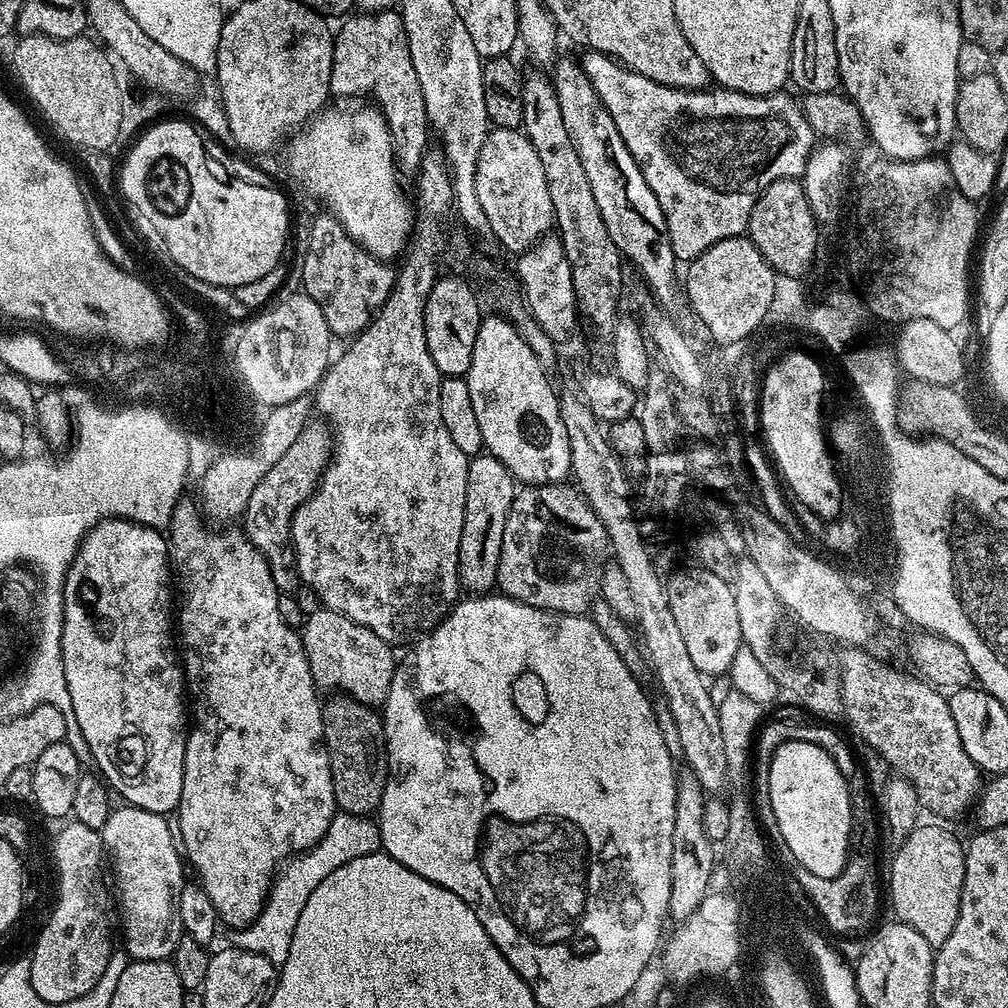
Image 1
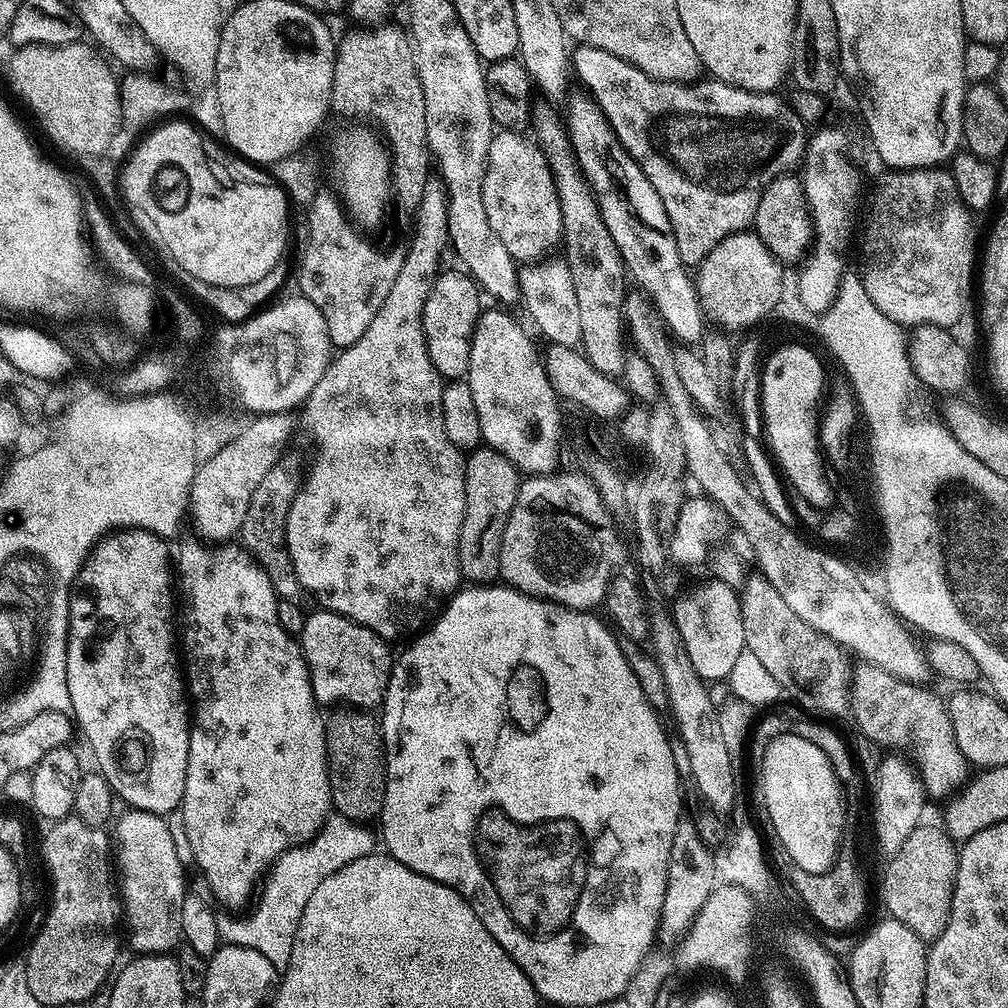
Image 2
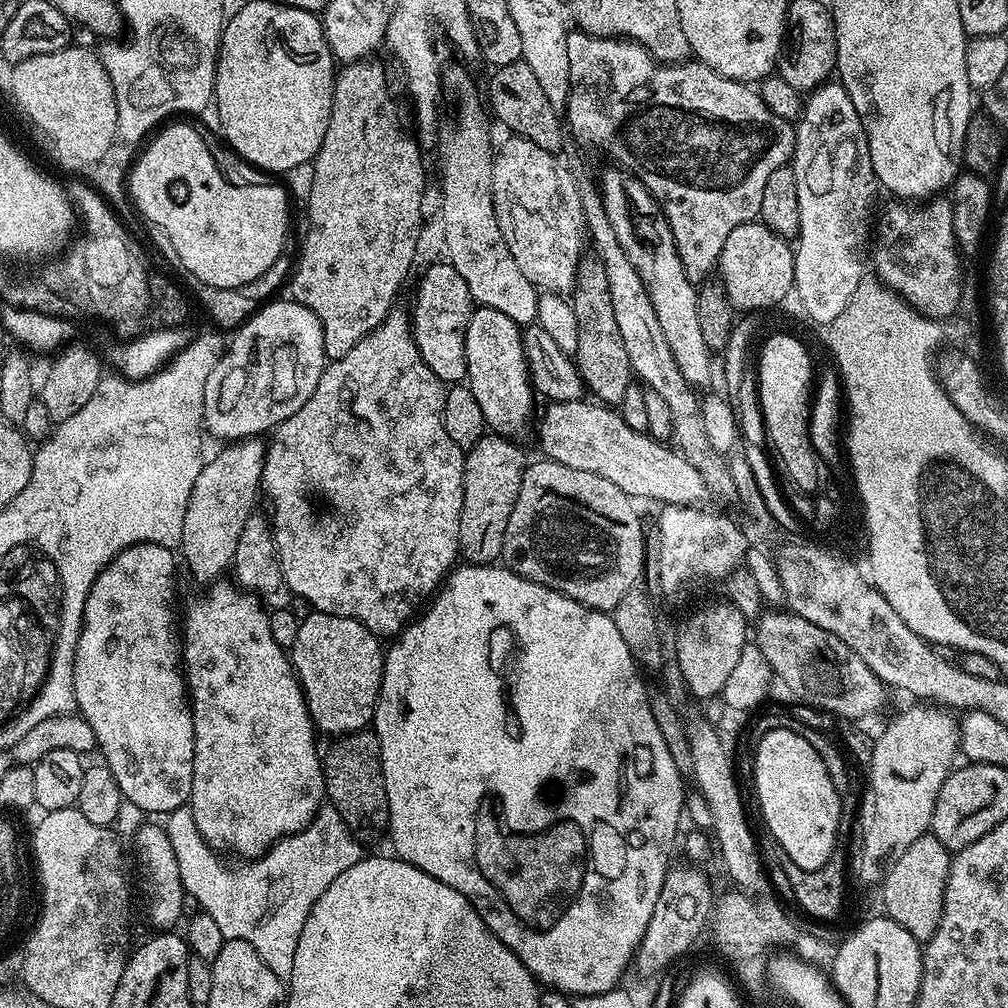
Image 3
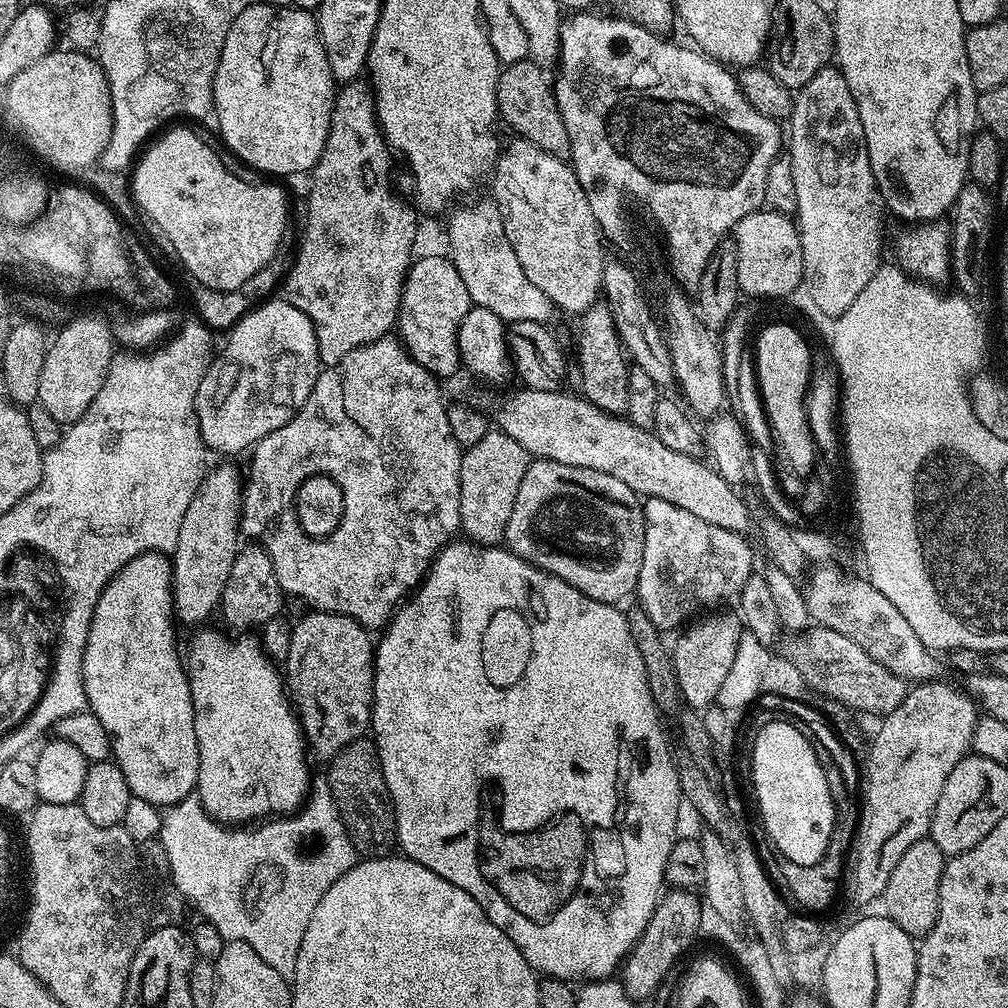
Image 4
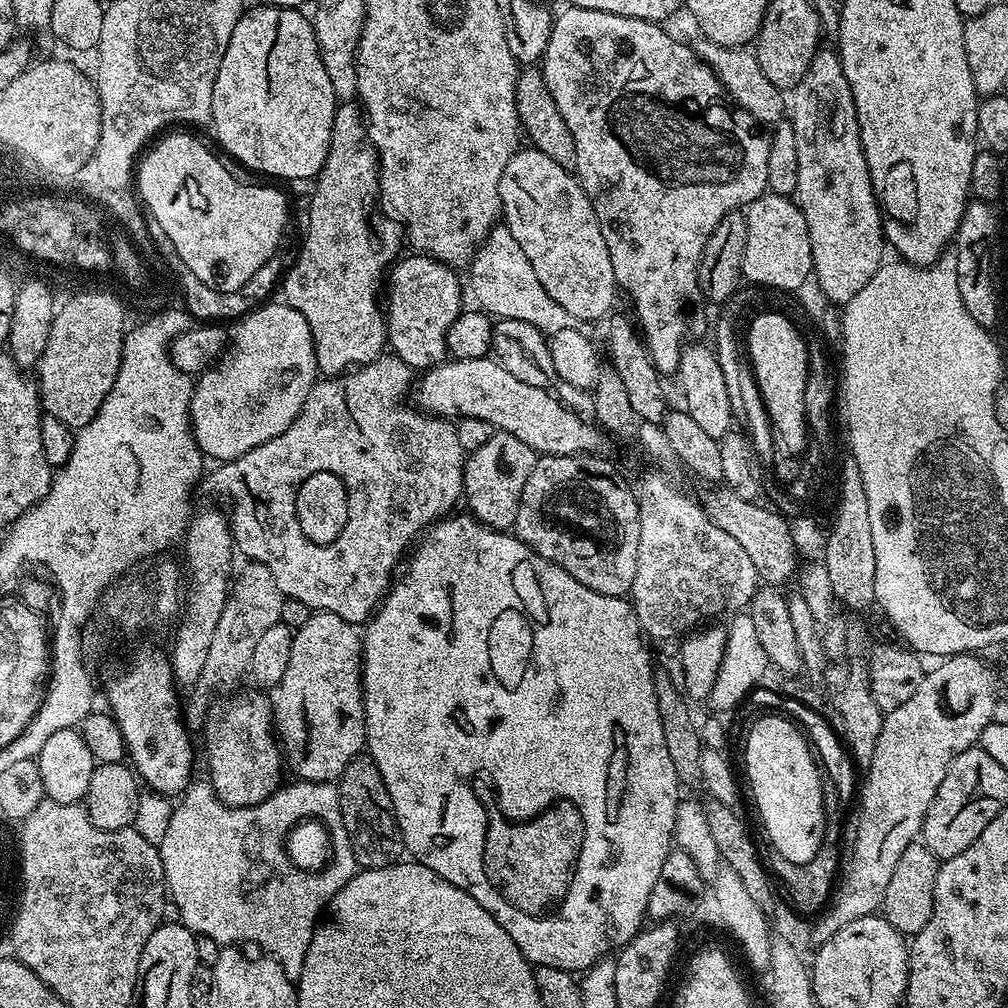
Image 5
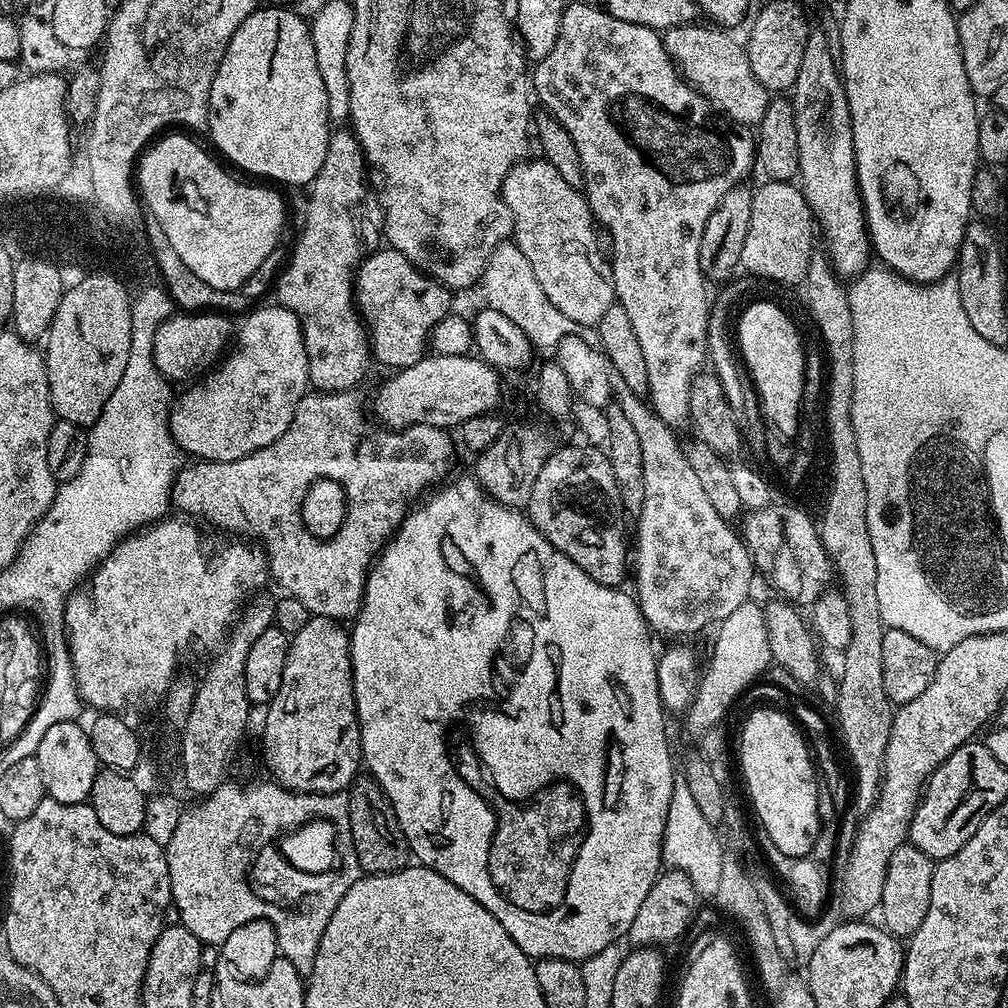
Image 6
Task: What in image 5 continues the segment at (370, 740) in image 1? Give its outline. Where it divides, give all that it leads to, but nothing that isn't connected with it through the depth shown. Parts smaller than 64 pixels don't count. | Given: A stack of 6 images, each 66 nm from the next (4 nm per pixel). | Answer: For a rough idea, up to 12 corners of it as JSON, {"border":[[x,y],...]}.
{"border":[[372,757],[338,787],[357,865],[401,863],[404,839]]}

